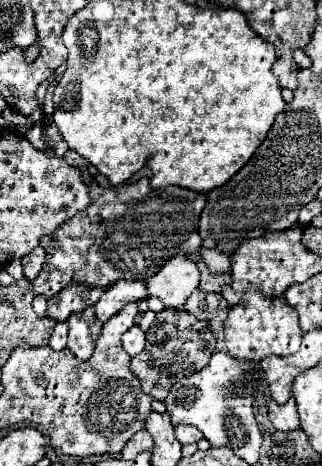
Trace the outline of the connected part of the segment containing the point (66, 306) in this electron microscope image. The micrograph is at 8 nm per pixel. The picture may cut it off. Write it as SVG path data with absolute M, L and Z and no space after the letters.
M69 285L63 291L59 291L55 297L47 301L47 313L45 317L51 317L55 321L67 321L67 317L75 311L83 311L85 307L97 303L105 289L101 287L83 287L83 285Z

